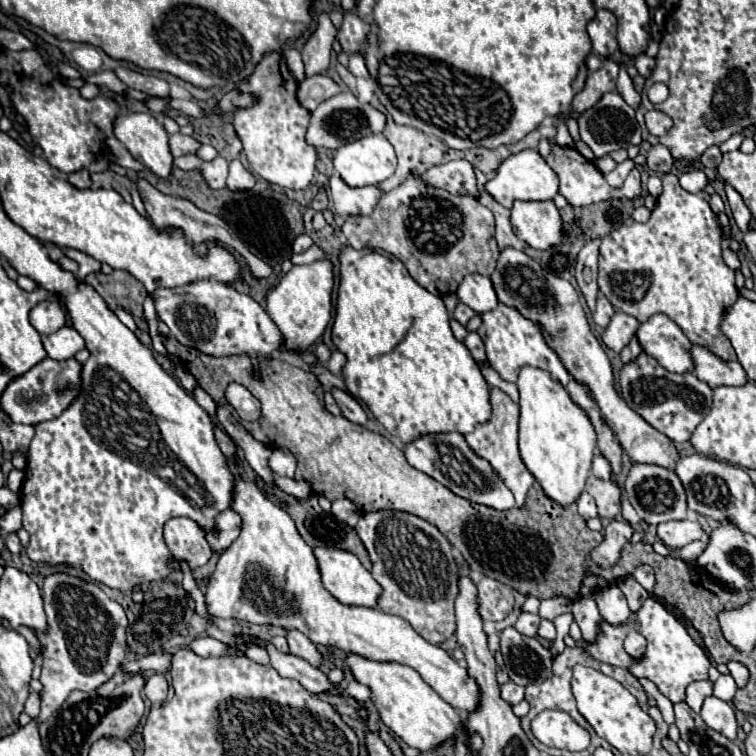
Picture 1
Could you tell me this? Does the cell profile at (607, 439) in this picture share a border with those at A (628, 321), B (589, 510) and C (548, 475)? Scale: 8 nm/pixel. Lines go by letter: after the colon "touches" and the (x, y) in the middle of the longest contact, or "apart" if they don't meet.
A: apart
B: apart
C: touches (593, 428)

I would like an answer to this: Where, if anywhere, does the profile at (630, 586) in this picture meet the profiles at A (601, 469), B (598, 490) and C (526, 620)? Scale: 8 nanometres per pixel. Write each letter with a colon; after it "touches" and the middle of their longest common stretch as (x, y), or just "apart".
A: apart
B: apart
C: apart

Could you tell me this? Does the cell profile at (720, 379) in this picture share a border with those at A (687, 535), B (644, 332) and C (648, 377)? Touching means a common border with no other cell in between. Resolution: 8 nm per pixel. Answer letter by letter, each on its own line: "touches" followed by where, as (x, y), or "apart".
A: apart
B: touches (691, 357)
C: touches (702, 380)

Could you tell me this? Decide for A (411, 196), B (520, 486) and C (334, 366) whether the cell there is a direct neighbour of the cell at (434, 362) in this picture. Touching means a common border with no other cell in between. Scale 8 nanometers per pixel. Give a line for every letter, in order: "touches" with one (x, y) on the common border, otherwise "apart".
A: touches (406, 271)
B: touches (490, 414)
C: touches (346, 359)

